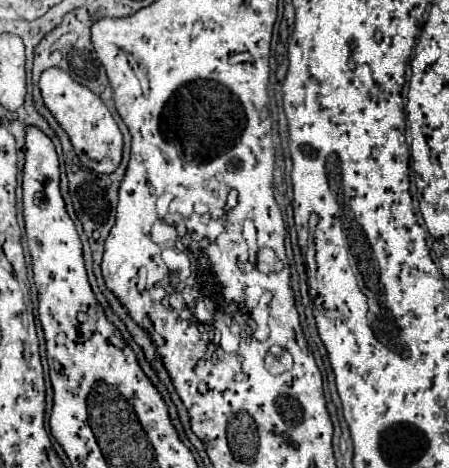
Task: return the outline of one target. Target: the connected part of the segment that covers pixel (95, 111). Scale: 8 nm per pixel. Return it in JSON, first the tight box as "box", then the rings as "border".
{"box":[39,68,123,174],"border":[[[47,68],[39,78],[39,88],[45,106],[51,110],[55,120],[61,124],[61,128],[69,134],[71,144],[87,168],[99,174],[111,174],[117,170],[121,162],[121,150],[123,150],[123,134],[113,120],[109,108],[101,102],[97,94],[93,94],[89,88],[75,82],[67,72],[61,68]]]}

